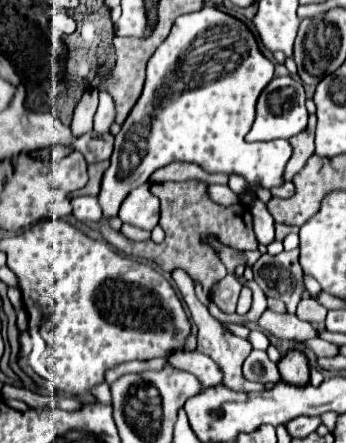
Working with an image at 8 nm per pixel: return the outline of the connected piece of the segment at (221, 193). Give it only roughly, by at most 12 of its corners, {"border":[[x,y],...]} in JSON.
{"border":[[211,185],[209,195],[224,206],[241,203],[227,185]]}

